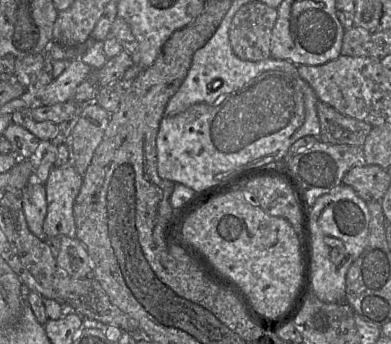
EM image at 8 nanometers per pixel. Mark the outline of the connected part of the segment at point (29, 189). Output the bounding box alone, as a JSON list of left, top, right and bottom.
[23,182,47,238]

